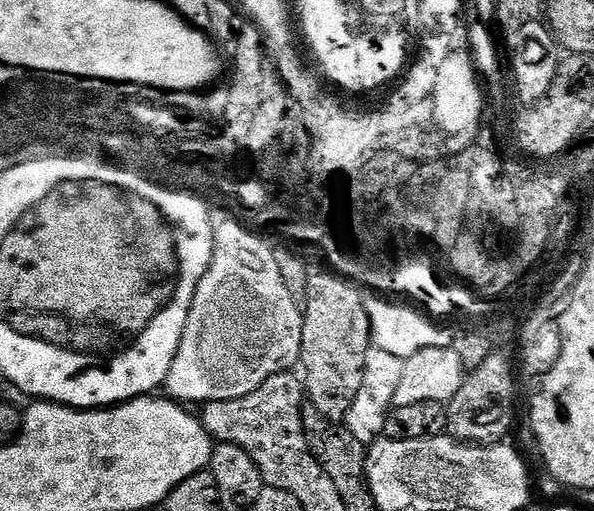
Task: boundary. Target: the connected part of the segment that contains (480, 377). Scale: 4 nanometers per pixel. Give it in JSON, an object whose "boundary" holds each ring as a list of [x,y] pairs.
{"boundary":[[[500,353],[491,354],[464,378],[461,389],[445,404],[447,408],[446,434],[461,443],[499,445],[517,423],[517,371]]]}

